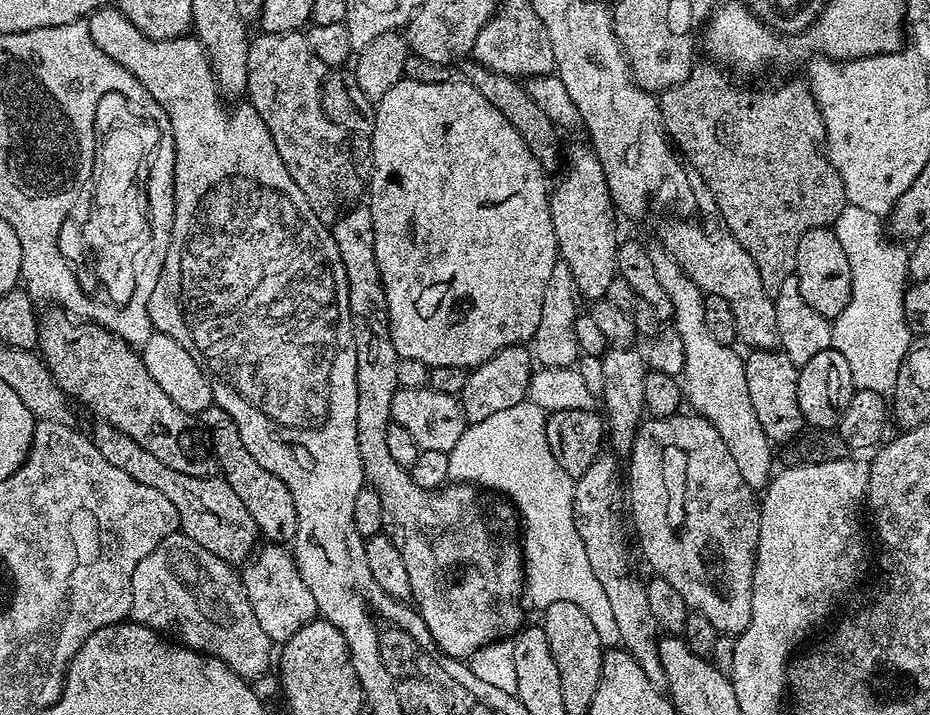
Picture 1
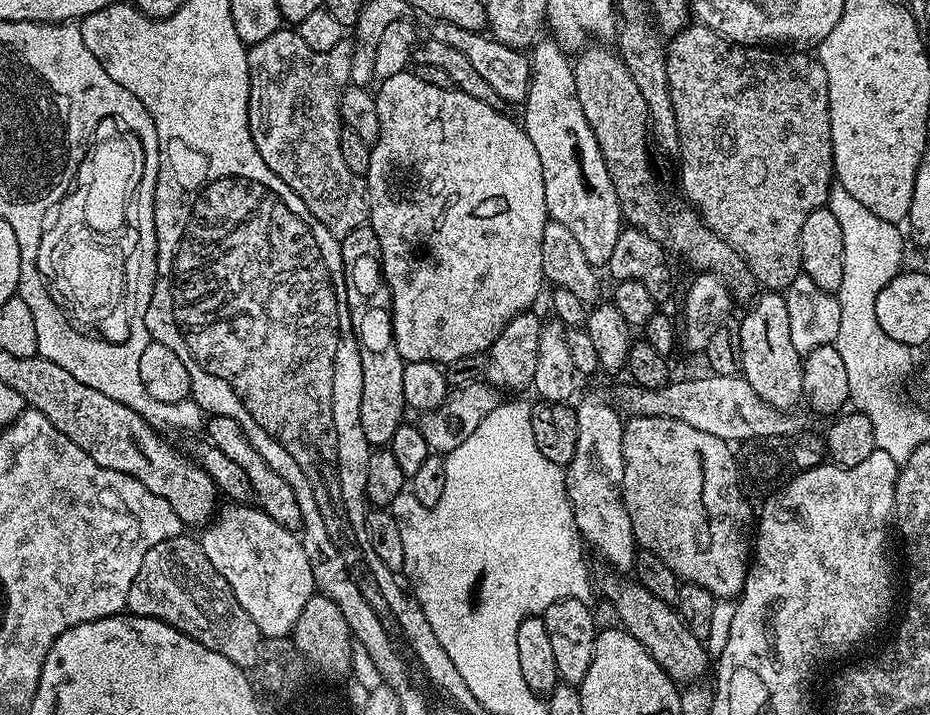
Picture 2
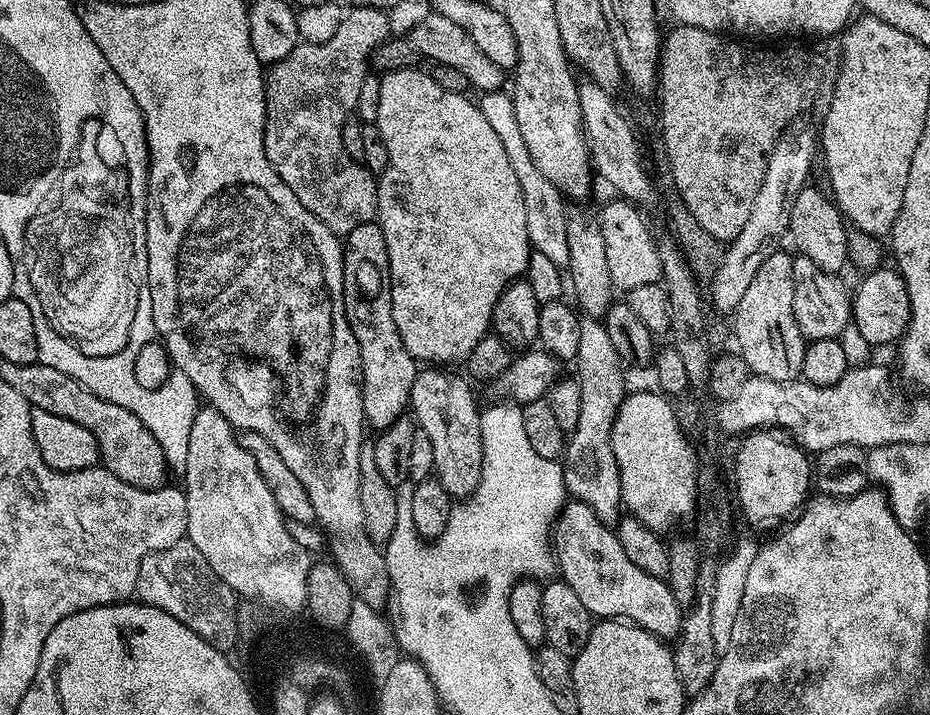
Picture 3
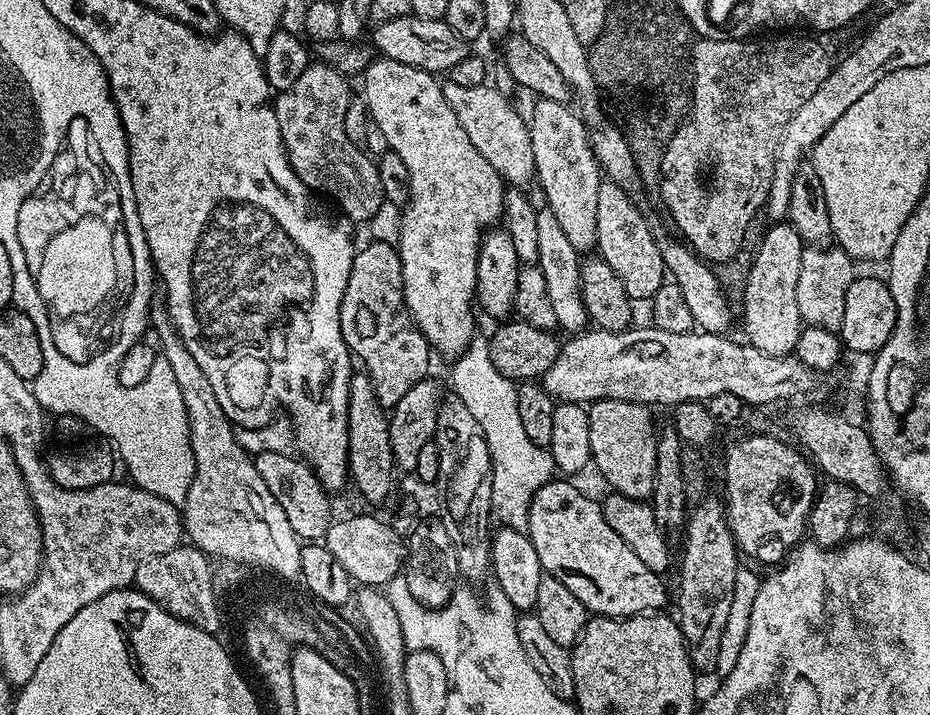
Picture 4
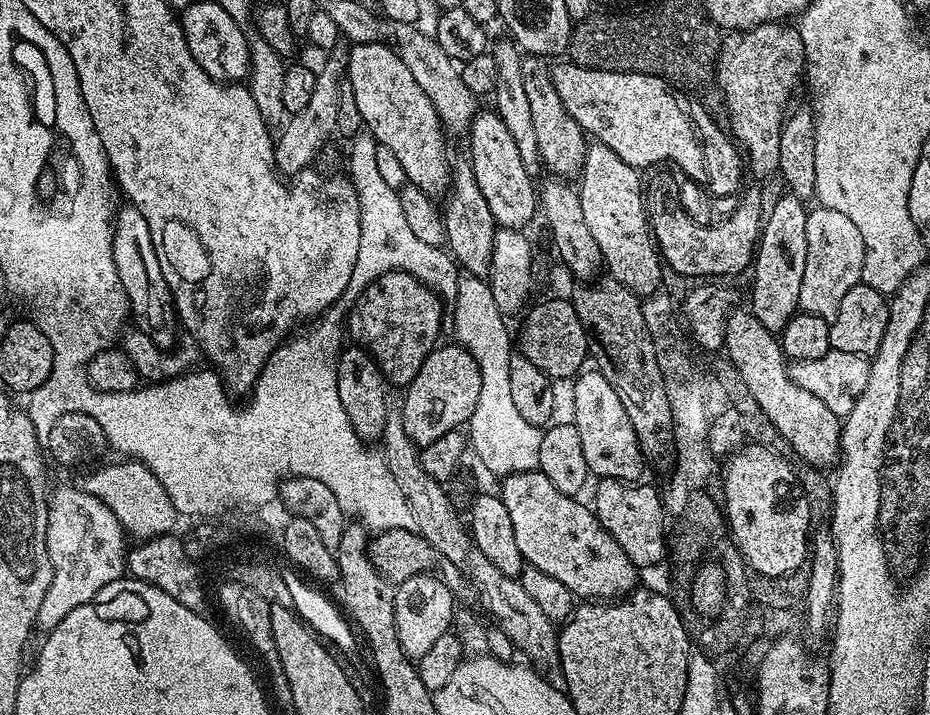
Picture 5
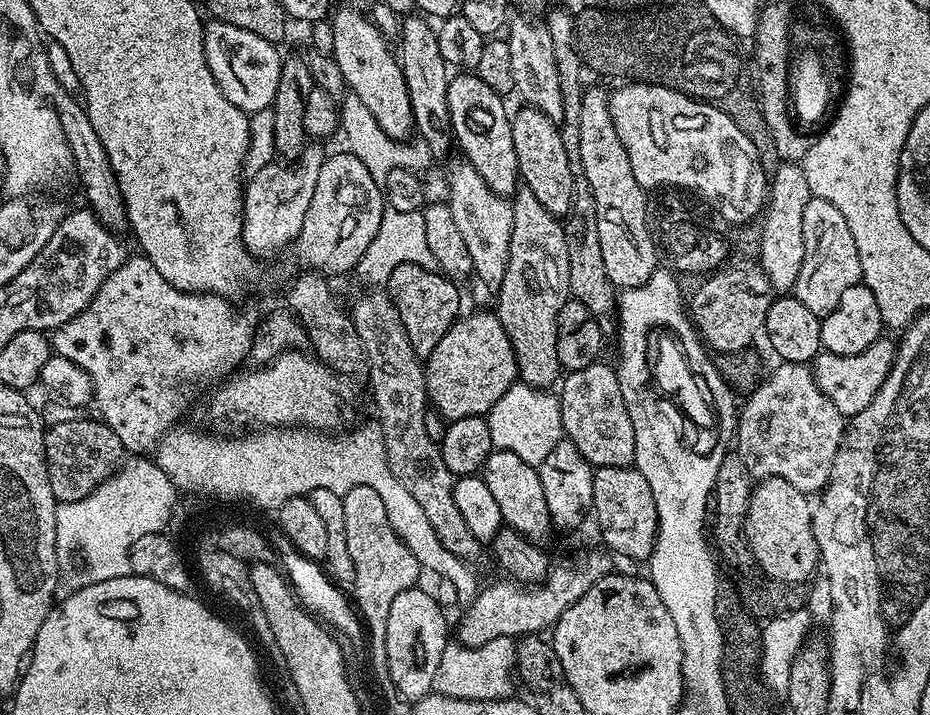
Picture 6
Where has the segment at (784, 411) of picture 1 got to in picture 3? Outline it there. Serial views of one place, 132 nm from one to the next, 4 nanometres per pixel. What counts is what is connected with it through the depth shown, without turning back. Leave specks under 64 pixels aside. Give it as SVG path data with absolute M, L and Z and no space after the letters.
M784 250L770 254L751 279L746 294L734 311L736 344L749 373L778 382L797 379L802 370L806 341L794 322L794 266L793 257Z

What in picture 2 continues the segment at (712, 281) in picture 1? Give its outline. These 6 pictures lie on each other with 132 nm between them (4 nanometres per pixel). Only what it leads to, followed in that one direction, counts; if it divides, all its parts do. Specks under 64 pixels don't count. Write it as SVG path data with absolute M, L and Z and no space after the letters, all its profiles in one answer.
M596 42L589 43L575 57L574 71L578 102L582 102L582 114L586 114L586 122L590 122L590 130L594 130L594 138L598 138L598 150L602 150L602 158L610 174L610 182L614 182L614 194L618 194L621 217L631 227L642 230L650 238L659 240L673 257L681 256L697 273L711 272L716 276L726 278L733 301L751 301L757 295L758 285L744 257L739 252L735 252L714 229L708 227L695 208L685 206L679 199L678 201L667 200L660 193L660 188L656 185L655 178L652 177L652 160L648 157L650 135L647 104L619 55L612 48L608 49L608 46L601 46Z

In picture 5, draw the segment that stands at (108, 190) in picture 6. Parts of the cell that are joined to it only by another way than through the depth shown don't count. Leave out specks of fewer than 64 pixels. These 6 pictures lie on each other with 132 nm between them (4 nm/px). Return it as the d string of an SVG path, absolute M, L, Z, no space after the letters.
M121 203L116 210L112 229L112 249L114 266L122 282L122 290L128 299L130 320L139 331L145 332L155 342L156 347L168 350L173 347L178 330L176 303L172 297L166 278L162 278L162 266L158 266L158 254L154 250L154 238L150 238L150 226L142 218L142 210L132 204Z

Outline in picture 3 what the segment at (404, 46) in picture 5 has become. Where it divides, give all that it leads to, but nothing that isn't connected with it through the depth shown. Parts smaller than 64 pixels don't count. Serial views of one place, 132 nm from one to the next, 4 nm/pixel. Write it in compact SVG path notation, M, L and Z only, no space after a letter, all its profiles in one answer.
M507 91L486 92L478 100L482 115L486 122L494 126L494 134L502 141L506 150L506 158L510 158L510 166L514 166L514 174L518 174L518 184L522 186L522 200L526 202L526 232L532 243L533 252L550 258L554 266L561 270L567 269L570 262L570 238L566 238L566 205L565 197L559 190L534 166L534 158L530 158L530 150L526 150L526 141L522 139L522 130L518 130L518 118L514 118L514 106L511 95Z

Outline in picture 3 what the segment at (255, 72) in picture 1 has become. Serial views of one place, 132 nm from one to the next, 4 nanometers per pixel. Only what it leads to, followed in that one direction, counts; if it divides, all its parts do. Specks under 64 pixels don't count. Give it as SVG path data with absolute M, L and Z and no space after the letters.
M349 7L330 42L297 44L286 58L271 65L264 77L266 158L278 178L294 190L298 202L341 238L354 226L377 219L377 177L346 154L342 126L355 113L352 111L370 73L372 51L391 36L385 9Z

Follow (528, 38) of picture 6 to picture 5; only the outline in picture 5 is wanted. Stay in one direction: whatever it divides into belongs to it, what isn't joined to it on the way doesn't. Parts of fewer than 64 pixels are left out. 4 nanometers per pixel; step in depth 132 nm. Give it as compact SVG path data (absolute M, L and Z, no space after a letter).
M525 55L521 62L522 83L526 90L526 98L530 105L530 114L534 121L534 135L538 141L538 154L541 165L548 168L553 177L576 178L584 169L584 159L589 141L586 133L574 118L570 118L570 110L562 106L562 98L558 98L558 90L552 81L552 69L547 59L536 55Z

